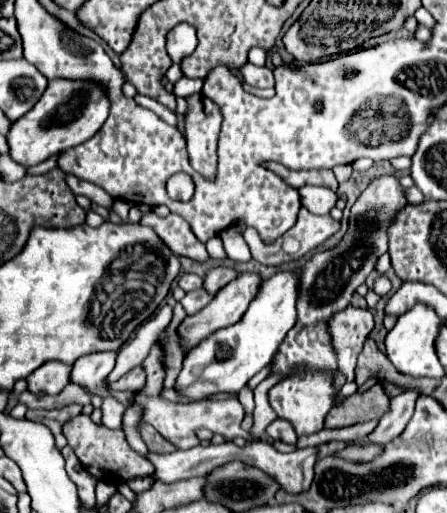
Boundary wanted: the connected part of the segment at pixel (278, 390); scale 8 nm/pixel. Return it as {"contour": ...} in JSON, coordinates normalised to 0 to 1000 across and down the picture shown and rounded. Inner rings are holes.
{"contour":[[[698,725],[698,729],[667,729],[667,733],[622,745],[617,752],[604,756],[600,776],[604,776],[604,791],[622,807],[622,815],[644,819],[658,830],[662,846],[680,850],[680,846],[702,846],[725,834],[725,815],[743,795],[747,768],[752,764],[743,756],[743,733]]]}

